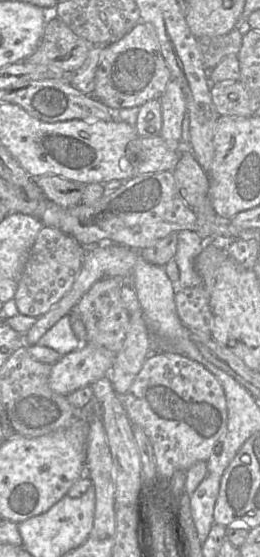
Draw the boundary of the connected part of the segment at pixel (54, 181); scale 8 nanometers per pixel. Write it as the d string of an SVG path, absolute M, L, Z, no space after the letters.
M41 176L33 178L44 196L55 204L69 208L81 203L82 186L59 176Z

